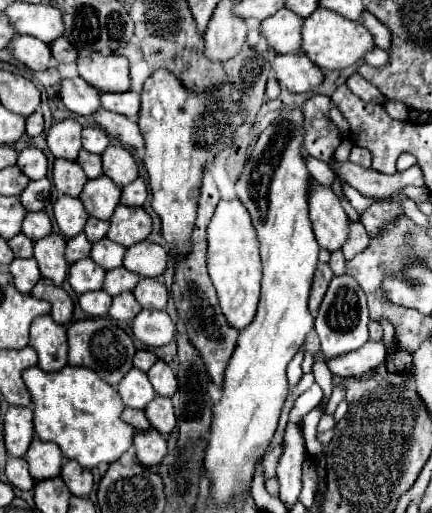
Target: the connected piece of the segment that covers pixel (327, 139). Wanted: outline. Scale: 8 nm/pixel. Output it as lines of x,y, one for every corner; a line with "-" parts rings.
313,95
301,107
303,111
303,125
305,125
305,139
303,147
309,155
323,159
329,163
337,145
341,143
341,135
337,127
329,127
329,113
331,98
325,95

